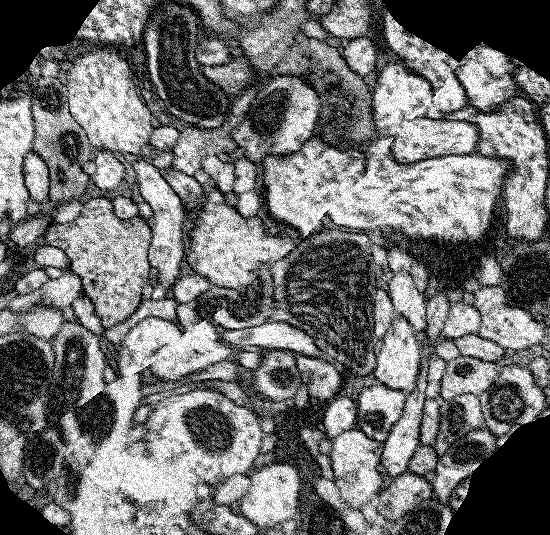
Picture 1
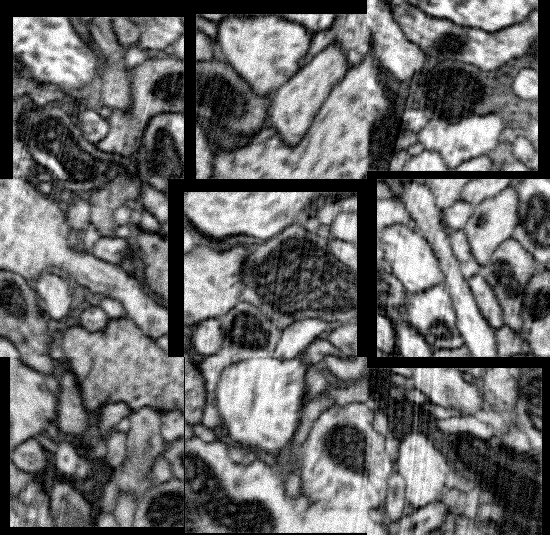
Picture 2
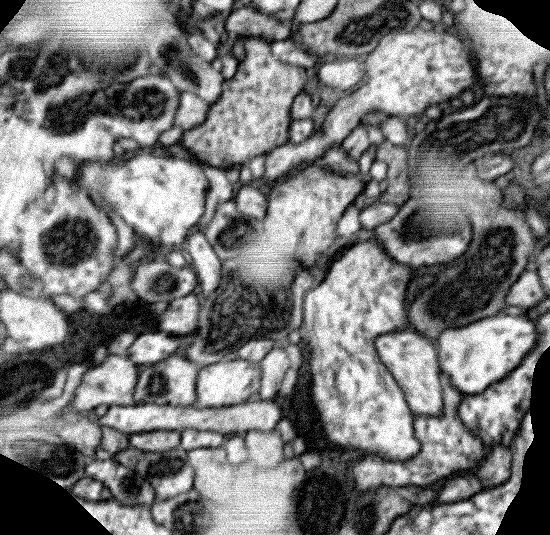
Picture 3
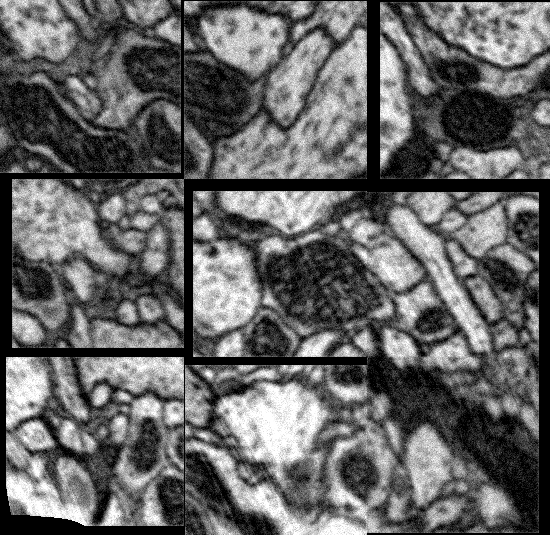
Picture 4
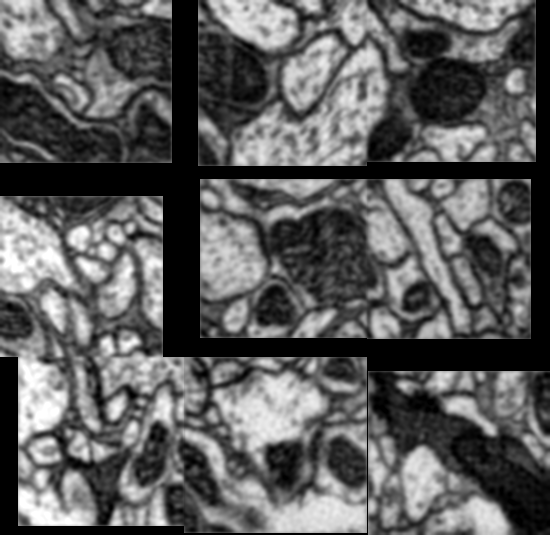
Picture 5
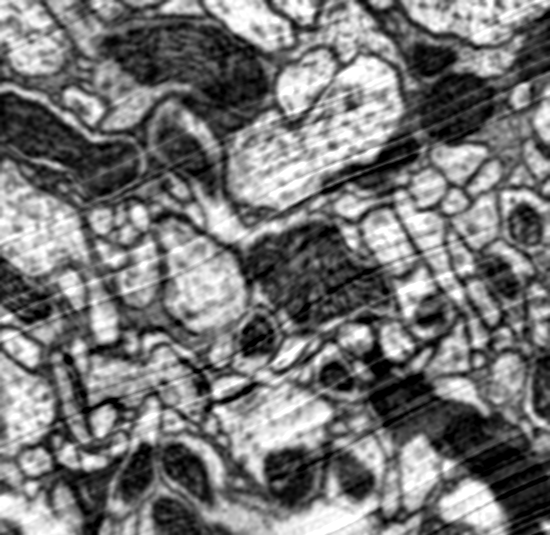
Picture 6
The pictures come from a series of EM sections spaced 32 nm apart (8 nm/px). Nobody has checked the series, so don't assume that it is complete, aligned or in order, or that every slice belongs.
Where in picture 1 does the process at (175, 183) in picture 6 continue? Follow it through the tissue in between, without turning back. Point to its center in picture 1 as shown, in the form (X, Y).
(245, 174)

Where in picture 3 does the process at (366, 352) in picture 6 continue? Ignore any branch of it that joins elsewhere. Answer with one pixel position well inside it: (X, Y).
(180, 318)

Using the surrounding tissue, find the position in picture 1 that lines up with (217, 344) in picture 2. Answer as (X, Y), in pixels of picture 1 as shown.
(186, 299)

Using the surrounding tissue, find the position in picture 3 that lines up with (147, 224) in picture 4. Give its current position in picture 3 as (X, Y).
(366, 158)

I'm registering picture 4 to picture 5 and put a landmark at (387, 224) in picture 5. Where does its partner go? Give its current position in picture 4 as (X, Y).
(395, 255)

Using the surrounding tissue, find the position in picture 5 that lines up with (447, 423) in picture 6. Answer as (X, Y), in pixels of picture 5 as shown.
(451, 437)

